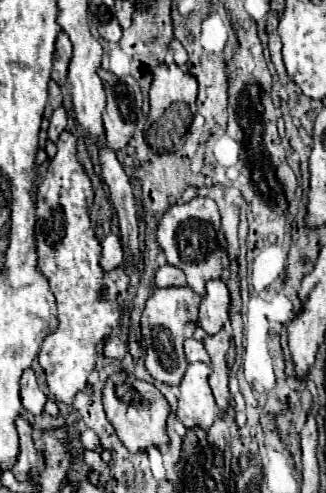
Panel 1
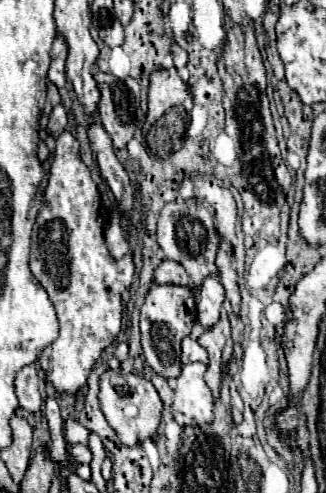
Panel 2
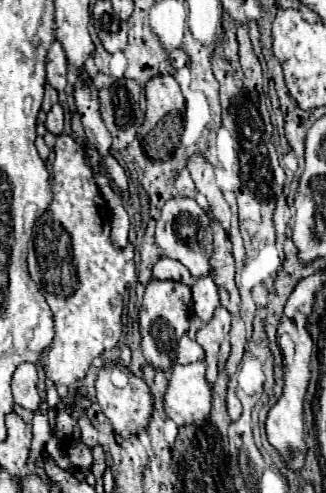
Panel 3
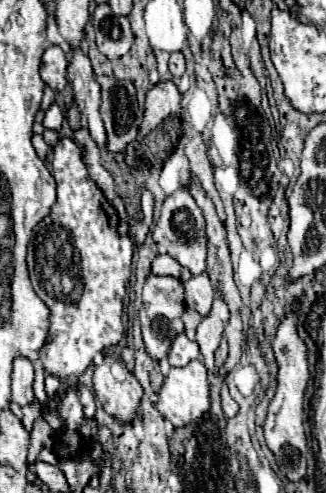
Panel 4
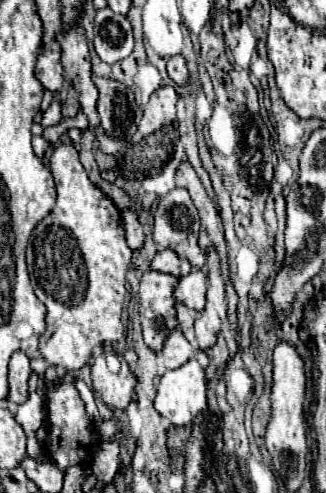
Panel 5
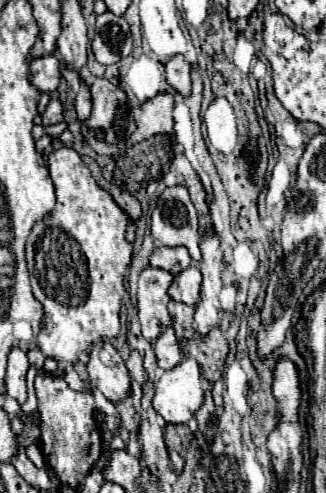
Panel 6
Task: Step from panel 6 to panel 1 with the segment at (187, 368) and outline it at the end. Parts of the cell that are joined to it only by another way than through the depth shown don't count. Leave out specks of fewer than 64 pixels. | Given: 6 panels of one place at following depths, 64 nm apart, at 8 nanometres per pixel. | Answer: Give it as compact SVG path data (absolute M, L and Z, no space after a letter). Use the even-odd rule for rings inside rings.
M196 362L190 364L184 380L180 382L178 398L178 418L186 428L204 428L208 430L218 418L218 408L208 386L208 376L212 374L208 364Z

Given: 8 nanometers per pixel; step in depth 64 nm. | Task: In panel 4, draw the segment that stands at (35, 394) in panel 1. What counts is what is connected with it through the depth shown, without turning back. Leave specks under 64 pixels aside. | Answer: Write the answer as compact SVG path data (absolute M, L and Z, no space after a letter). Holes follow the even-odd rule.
M22 356L16 358L14 370L12 370L12 402L20 404L20 406L32 404L36 400L34 390L32 390L32 382L34 382L32 362Z

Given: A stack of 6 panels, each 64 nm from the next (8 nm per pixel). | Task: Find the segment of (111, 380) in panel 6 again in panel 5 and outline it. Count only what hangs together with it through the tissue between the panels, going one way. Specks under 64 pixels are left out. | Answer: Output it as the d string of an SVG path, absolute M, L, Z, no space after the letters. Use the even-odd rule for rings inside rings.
M94 352L94 364L92 364L92 390L96 396L102 398L106 406L112 406L120 412L128 408L128 404L134 400L134 386L136 386L136 376L128 370L125 360L115 353L115 357L121 363L118 374L112 374L106 366L104 354Z

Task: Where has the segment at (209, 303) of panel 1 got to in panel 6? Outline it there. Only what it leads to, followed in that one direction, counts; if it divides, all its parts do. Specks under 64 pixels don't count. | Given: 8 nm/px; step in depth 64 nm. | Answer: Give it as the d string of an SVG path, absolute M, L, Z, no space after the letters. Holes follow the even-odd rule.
M190 266L188 270L180 272L180 276L174 278L168 294L174 302L184 302L188 306L196 306L200 300L200 284L202 284L202 274L198 266Z

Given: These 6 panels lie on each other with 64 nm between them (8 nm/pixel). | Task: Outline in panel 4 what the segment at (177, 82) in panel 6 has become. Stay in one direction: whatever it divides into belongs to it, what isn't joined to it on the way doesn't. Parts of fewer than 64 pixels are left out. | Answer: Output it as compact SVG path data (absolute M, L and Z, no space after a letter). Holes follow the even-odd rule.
M172 52L170 54L170 72L174 76L182 76L184 70L186 70L186 66L184 66L184 54L182 52Z

